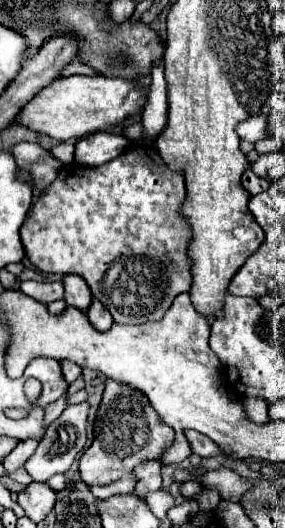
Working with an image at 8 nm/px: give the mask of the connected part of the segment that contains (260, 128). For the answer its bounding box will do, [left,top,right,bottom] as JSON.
[237,112,269,142]

